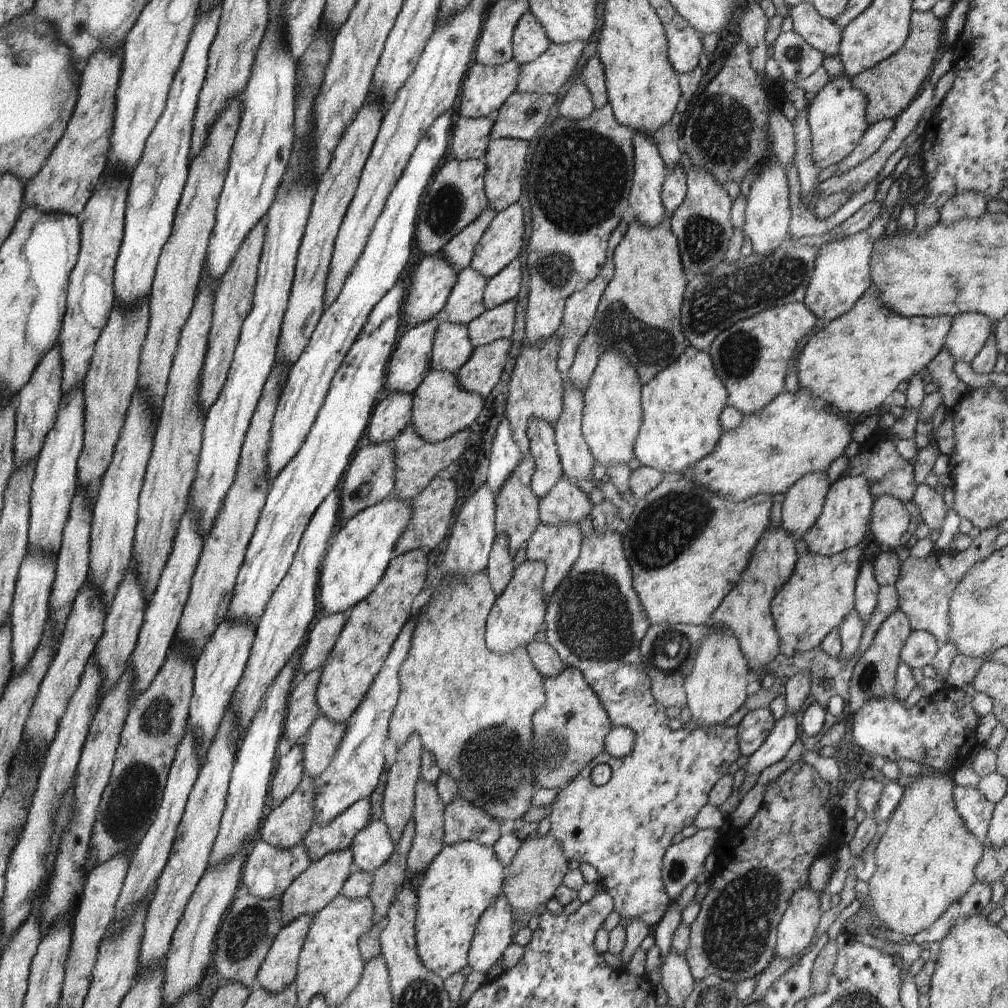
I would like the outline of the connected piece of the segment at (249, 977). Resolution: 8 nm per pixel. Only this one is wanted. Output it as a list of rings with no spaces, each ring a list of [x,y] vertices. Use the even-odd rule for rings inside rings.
[[[252,894],[235,898],[221,921],[214,941],[213,967],[216,974],[225,981],[242,982],[246,988],[256,987],[255,979],[276,936],[284,927],[280,900],[276,898],[260,899]]]

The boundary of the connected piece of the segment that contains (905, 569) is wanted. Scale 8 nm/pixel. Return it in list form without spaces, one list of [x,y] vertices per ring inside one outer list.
[[[990,528],[981,531],[972,540],[970,548],[958,554],[948,554],[948,551],[932,551],[924,558],[912,558],[908,556],[905,562],[900,563],[900,578],[894,585],[898,590],[898,606],[900,611],[906,614],[912,631],[925,631],[932,634],[941,645],[948,643],[948,634],[952,630],[952,620],[950,620],[950,600],[964,576],[968,576],[968,570],[986,560],[994,552],[994,542],[1001,534],[1000,528]]]

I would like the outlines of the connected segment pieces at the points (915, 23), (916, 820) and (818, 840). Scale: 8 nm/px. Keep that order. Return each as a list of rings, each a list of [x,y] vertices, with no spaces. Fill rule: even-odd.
[[[917,11],[913,12],[910,20],[910,34],[906,44],[890,56],[886,60],[876,64],[874,68],[870,68],[849,79],[849,82],[854,84],[854,88],[862,90],[866,100],[868,100],[868,106],[866,106],[866,122],[868,125],[881,122],[883,119],[897,118],[904,110],[914,101],[914,98],[919,95],[922,90],[922,84],[924,81],[928,81],[938,56],[941,54],[941,48],[944,40],[945,22],[944,20],[936,17],[932,11]]]
[[[936,770],[914,778],[906,786],[900,804],[896,806],[888,824],[885,825],[885,834],[874,853],[876,872],[867,883],[872,908],[878,920],[884,922],[888,930],[903,934],[907,940],[932,926],[950,908],[950,904],[958,902],[960,896],[964,896],[972,888],[972,884],[977,882],[975,870],[981,862],[984,844],[966,828],[960,814],[956,812],[952,798],[954,786],[952,773],[949,772]]]
[[[801,759],[766,786],[762,804],[748,824],[730,828],[721,835],[716,846],[719,868],[708,881],[710,890],[702,900],[698,918],[689,926],[690,944],[684,957],[695,980],[715,975],[738,983],[764,972],[776,957],[777,928],[789,906],[789,898],[800,888],[810,888],[810,866],[814,860],[822,854],[836,852],[844,843],[844,816],[837,806],[830,810],[833,787]]]

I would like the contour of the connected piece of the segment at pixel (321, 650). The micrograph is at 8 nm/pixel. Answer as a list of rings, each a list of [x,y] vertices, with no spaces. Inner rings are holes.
[[[344,612],[326,616],[316,622],[316,626],[308,632],[308,642],[300,656],[301,672],[308,674],[325,665],[344,624],[346,624]]]

